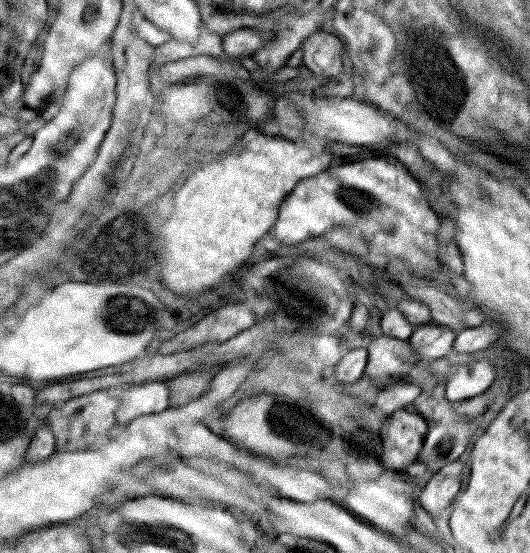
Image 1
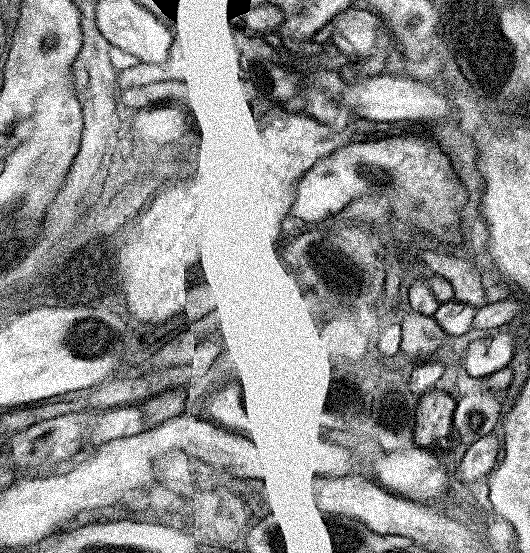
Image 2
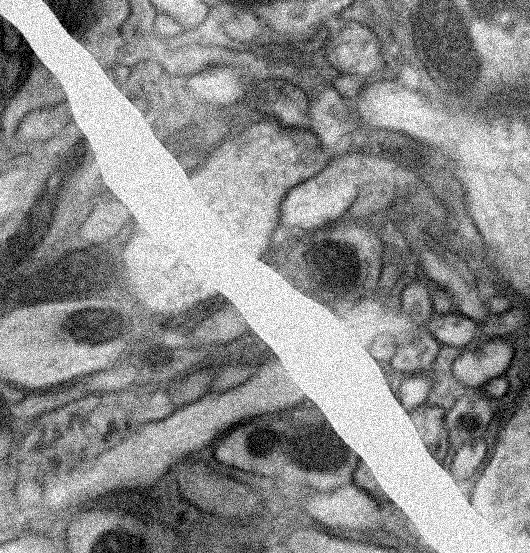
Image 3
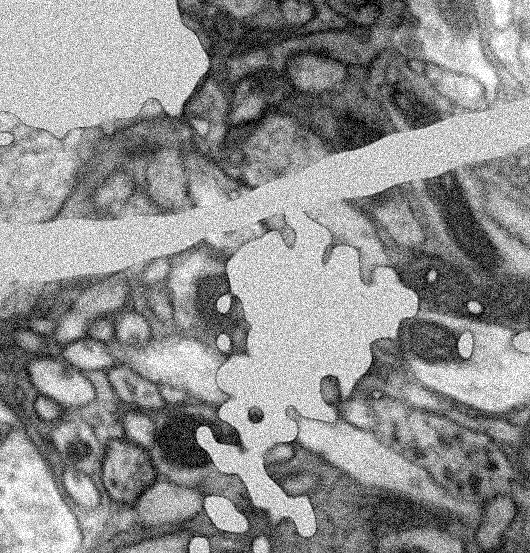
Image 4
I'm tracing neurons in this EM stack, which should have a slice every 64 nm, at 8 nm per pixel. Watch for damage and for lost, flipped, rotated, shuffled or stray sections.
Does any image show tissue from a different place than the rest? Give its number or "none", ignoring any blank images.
none

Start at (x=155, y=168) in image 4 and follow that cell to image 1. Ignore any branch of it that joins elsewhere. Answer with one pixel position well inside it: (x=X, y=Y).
(x=348, y=239)

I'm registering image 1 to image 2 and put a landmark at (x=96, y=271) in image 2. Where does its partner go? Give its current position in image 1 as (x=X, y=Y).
(x=125, y=247)

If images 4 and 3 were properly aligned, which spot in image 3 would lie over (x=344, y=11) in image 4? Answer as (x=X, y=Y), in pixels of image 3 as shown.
(x=189, y=23)

